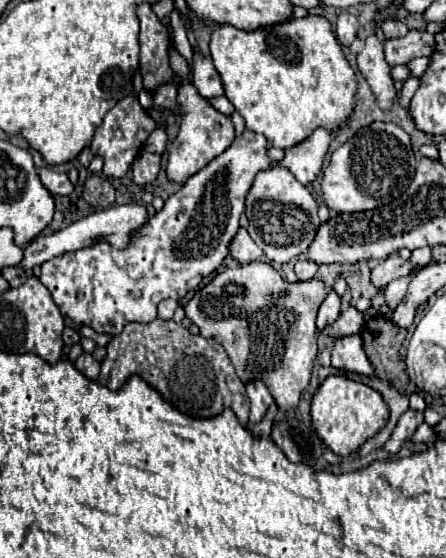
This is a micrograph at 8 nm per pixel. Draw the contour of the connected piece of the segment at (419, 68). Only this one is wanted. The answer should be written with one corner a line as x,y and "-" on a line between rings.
418,58
418,60
412,60
412,62
408,64
410,74
416,76
416,78
420,78
420,76
428,70
428,66
430,66
430,58

